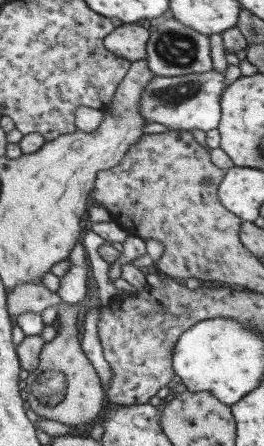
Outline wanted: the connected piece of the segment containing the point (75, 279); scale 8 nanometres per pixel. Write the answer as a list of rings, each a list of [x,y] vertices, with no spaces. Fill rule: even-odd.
[[[76,244],[66,258],[71,262],[71,265],[65,275],[59,277],[59,287],[56,292],[61,302],[74,304],[86,298],[86,274],[88,274],[88,270],[86,269],[85,254],[83,245]]]

